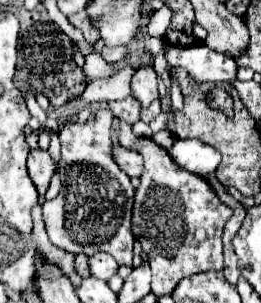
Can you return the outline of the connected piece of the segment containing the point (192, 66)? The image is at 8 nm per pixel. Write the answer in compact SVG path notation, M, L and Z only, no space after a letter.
M208 46L176 48L166 50L166 60L170 66L182 66L198 82L234 82L238 74L238 64L232 56L210 50Z

